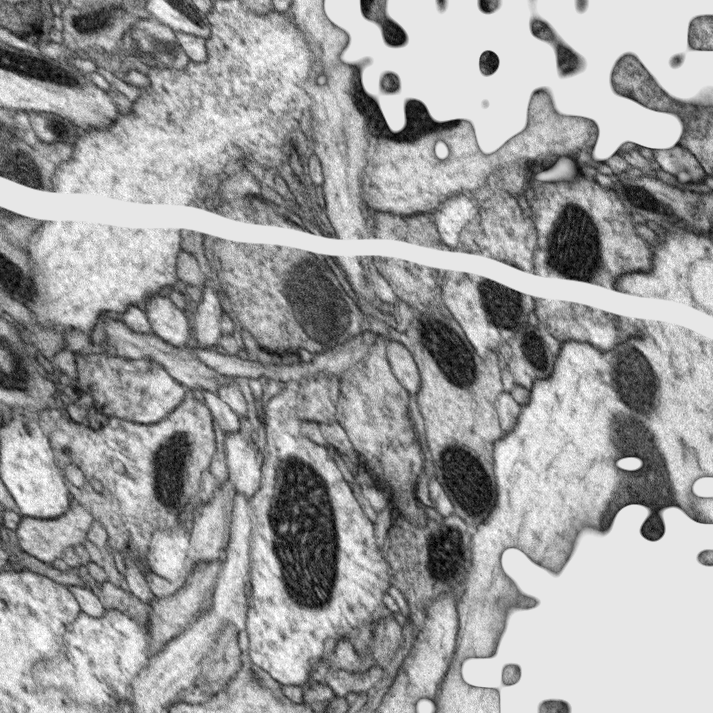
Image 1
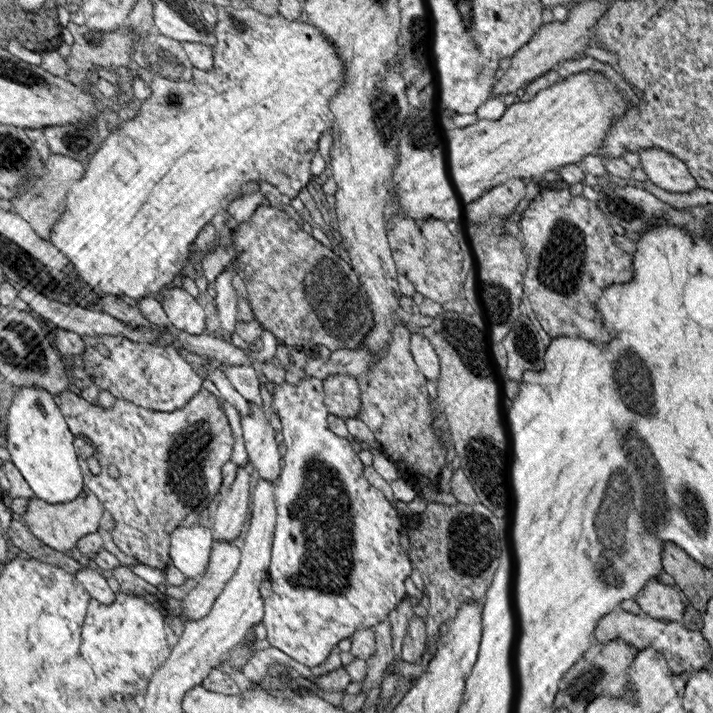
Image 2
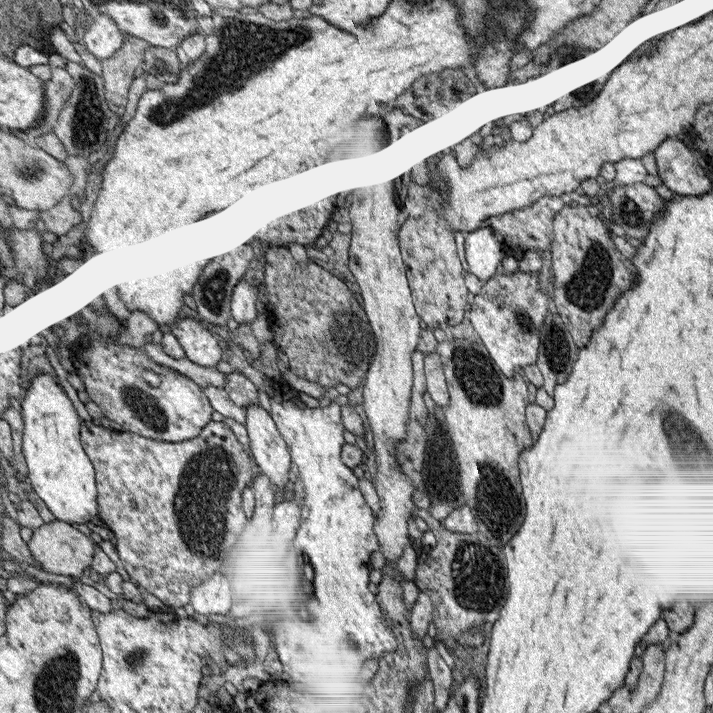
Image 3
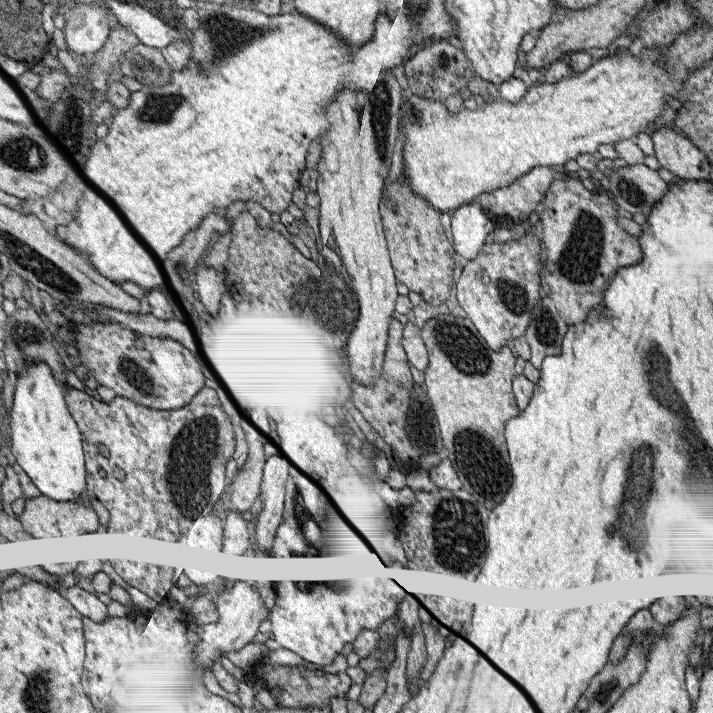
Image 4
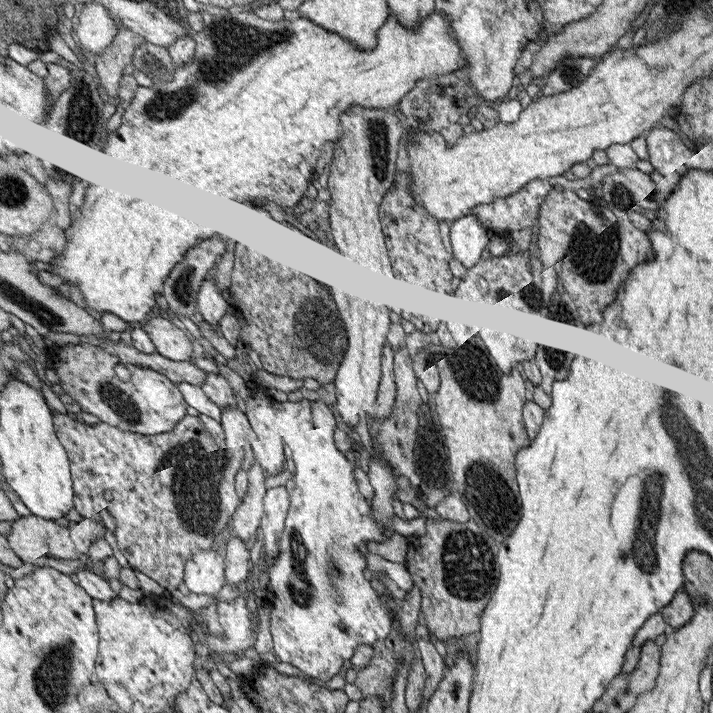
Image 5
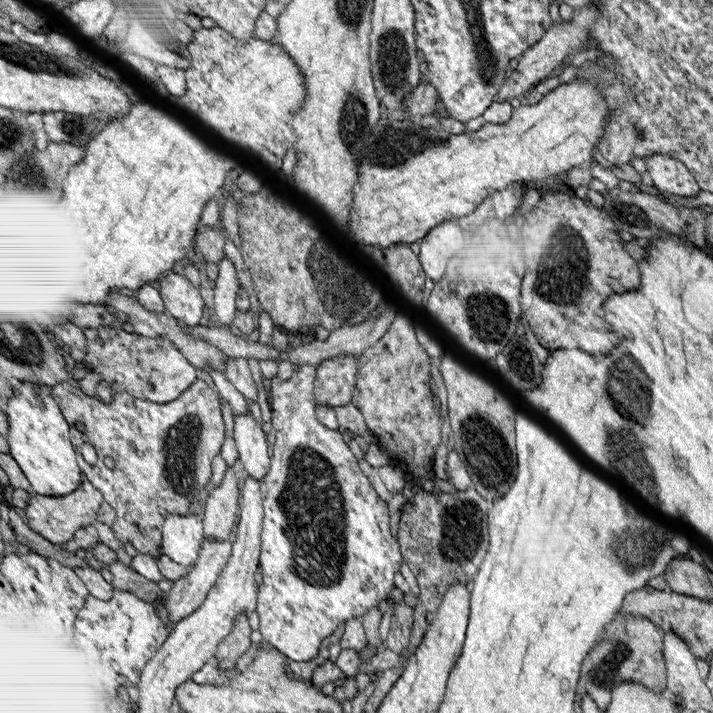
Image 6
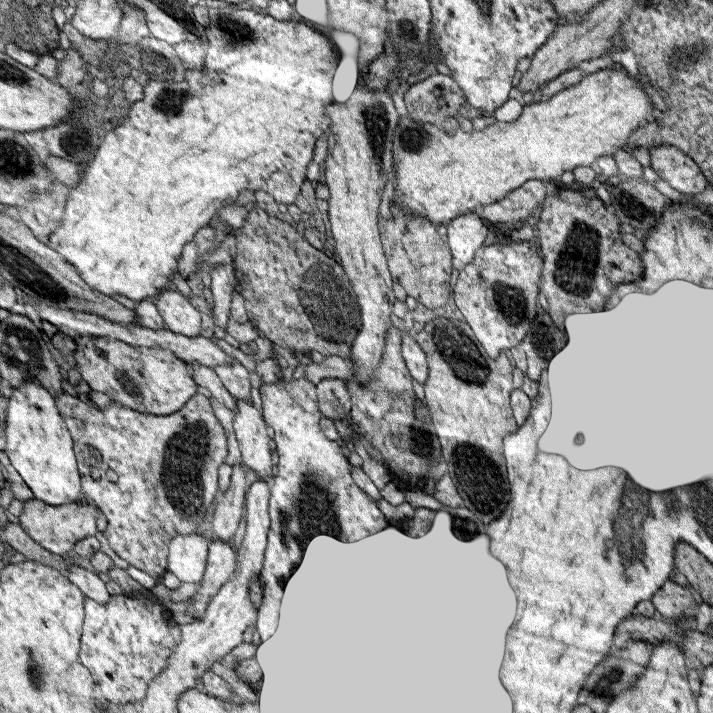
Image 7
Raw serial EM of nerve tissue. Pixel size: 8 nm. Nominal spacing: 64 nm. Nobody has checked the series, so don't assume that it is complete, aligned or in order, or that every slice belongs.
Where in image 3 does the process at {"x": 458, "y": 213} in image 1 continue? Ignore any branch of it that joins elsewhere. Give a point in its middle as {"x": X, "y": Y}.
{"x": 484, "y": 253}

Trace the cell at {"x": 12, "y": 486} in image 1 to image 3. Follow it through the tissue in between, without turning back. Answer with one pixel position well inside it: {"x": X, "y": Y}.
{"x": 66, "y": 477}

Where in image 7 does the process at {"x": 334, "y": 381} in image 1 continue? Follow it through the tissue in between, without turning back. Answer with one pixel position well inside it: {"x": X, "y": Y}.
{"x": 335, "y": 402}

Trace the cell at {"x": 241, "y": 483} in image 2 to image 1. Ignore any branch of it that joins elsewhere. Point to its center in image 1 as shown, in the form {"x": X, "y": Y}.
{"x": 208, "y": 524}

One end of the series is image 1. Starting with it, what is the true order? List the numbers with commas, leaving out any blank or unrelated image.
1, 6, 2, 7, 4, 5, 3

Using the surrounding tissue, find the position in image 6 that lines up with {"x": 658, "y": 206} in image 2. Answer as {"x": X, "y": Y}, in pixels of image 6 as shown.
{"x": 664, "y": 212}

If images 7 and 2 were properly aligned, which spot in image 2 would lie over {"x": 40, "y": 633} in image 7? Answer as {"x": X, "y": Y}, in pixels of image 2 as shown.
{"x": 45, "y": 632}

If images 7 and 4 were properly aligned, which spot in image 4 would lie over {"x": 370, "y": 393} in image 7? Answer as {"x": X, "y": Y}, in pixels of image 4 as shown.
{"x": 367, "y": 380}

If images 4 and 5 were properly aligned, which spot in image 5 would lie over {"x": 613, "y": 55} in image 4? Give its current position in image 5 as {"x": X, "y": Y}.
{"x": 606, "y": 57}

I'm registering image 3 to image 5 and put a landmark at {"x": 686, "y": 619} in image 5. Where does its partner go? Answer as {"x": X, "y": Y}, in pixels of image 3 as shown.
{"x": 687, "y": 622}

